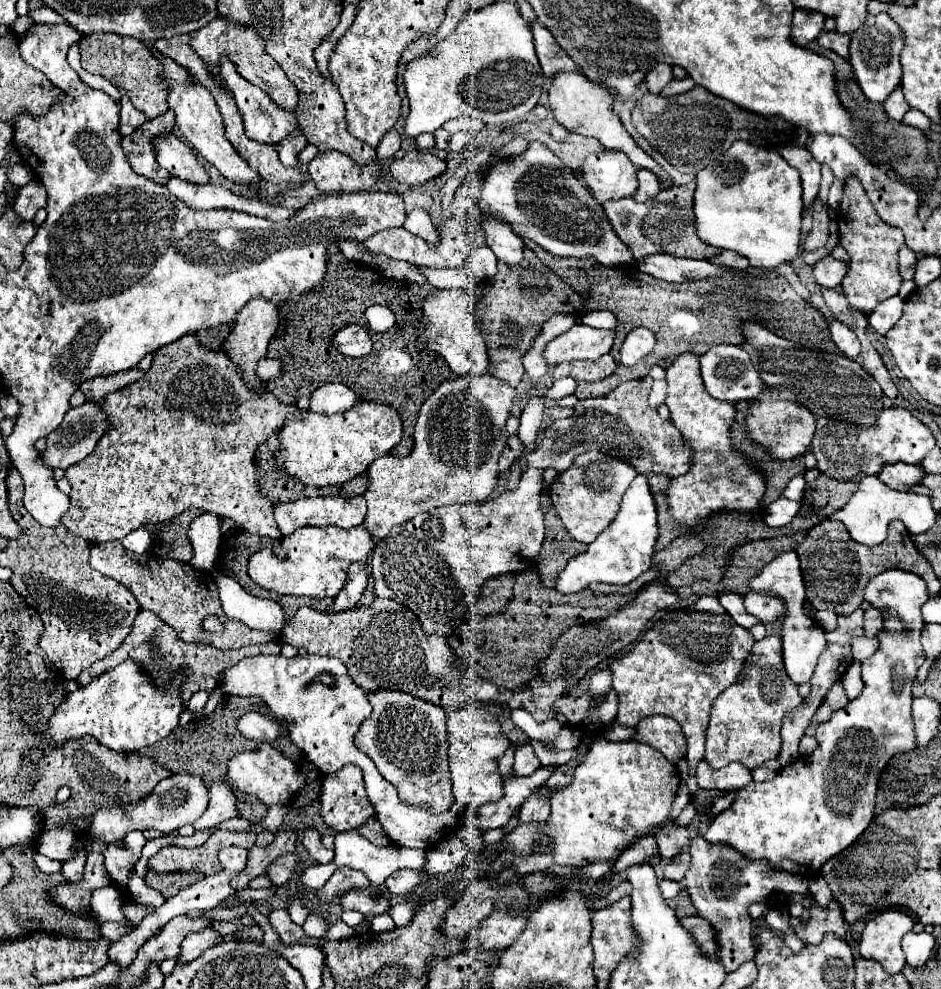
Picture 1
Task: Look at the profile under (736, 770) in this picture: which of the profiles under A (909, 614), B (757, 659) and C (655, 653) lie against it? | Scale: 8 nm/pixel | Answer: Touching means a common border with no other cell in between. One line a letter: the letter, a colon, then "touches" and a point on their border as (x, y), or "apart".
A: touches (742, 786)
B: touches (726, 765)
C: touches (695, 774)

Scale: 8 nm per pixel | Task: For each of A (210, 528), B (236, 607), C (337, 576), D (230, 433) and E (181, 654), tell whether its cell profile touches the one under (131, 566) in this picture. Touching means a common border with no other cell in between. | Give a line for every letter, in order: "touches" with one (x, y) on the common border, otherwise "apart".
A: touches (199, 569)
B: touches (226, 614)
C: apart
D: touches (106, 541)
E: touches (199, 642)

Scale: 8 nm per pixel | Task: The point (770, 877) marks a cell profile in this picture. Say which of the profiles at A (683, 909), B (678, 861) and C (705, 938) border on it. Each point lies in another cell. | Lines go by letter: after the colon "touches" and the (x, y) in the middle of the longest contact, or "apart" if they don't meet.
A: touches (690, 899)
B: touches (689, 864)
C: touches (713, 931)

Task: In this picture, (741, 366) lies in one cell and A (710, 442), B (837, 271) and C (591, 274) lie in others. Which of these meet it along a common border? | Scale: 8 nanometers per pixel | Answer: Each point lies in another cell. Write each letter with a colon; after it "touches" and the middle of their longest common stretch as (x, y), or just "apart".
A: touches (706, 389)
B: apart
C: touches (719, 344)

